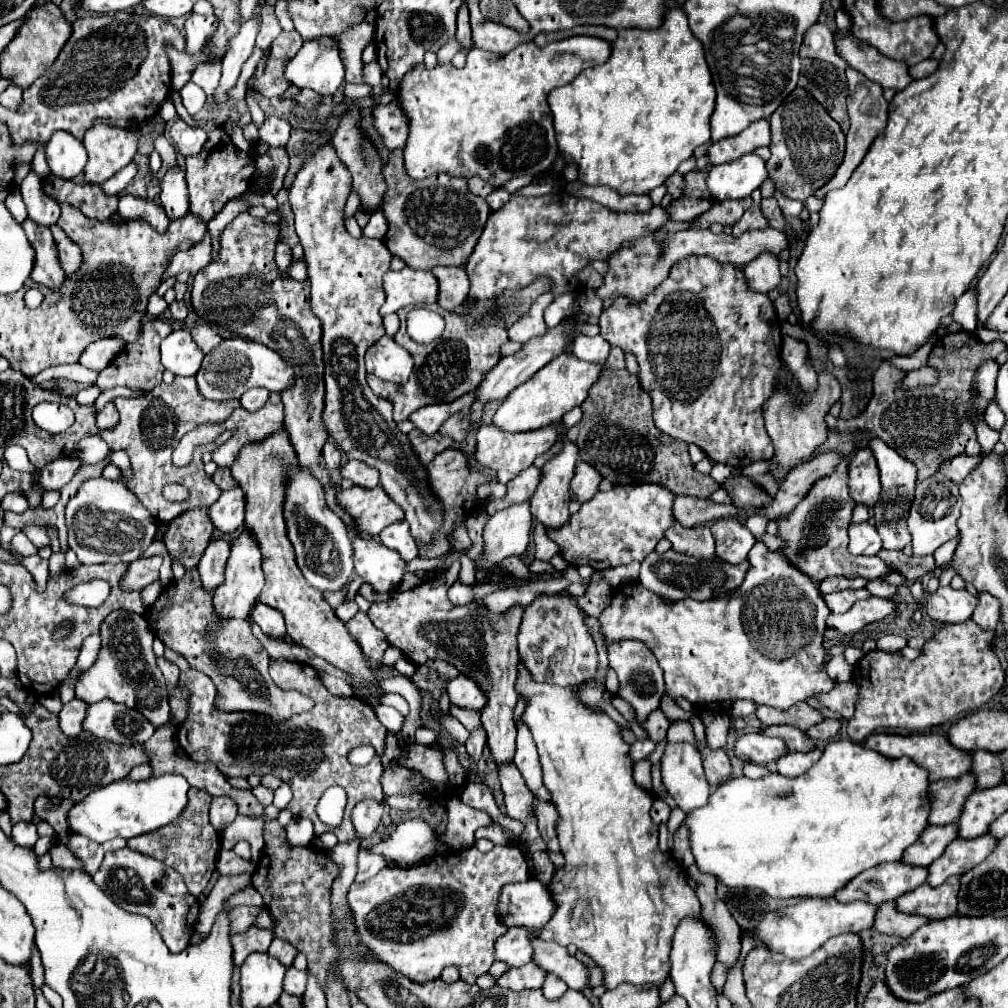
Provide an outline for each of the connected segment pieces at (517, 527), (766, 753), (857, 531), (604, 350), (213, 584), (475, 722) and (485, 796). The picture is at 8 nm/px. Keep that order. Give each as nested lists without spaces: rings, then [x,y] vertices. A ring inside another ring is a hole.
[[[529,501],[513,503],[509,509],[497,511],[485,525],[485,557],[479,563],[491,567],[509,555],[521,555],[521,551],[527,549],[531,525],[533,515]]]
[[[745,733],[737,739],[733,753],[743,761],[769,765],[787,753],[787,745],[781,739],[765,737],[761,733]]]
[[[853,523],[849,527],[849,553],[851,555],[877,555],[881,537],[871,523]]]
[[[579,335],[573,341],[573,355],[577,355],[577,359],[587,361],[587,363],[605,363],[609,349],[611,349],[611,345],[605,343],[605,339],[601,339],[601,335],[595,335],[595,337]]]
[[[213,539],[201,557],[197,571],[201,577],[201,585],[207,591],[215,591],[225,579],[225,563],[229,557],[229,545],[225,539]]]
[[[451,703],[449,709],[451,709],[451,715],[457,717],[469,732],[482,727],[479,712],[474,711],[473,709],[463,709],[463,707],[453,705],[453,703]]]
[[[465,783],[461,787],[461,801],[467,803],[469,807],[473,807],[473,809],[485,811],[491,819],[497,813],[501,813],[497,803],[495,803],[495,799],[493,799],[491,789],[485,783]]]

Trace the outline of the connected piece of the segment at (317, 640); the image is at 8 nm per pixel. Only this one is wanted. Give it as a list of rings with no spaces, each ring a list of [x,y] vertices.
[[[281,431],[281,435],[273,435],[273,439],[265,439],[265,443],[251,443],[241,453],[241,459],[231,467],[231,475],[237,481],[237,485],[245,493],[245,527],[257,541],[261,549],[261,567],[265,573],[265,587],[257,597],[257,603],[265,603],[269,607],[275,607],[283,613],[287,635],[313,655],[325,659],[339,671],[343,671],[353,687],[357,687],[357,693],[361,699],[373,701],[371,705],[379,705],[379,697],[385,695],[385,691],[377,685],[377,673],[371,669],[367,657],[363,655],[359,643],[353,641],[353,635],[347,631],[345,623],[339,621],[331,605],[323,599],[321,591],[307,585],[301,569],[295,563],[293,545],[287,539],[287,527],[283,519],[283,497],[285,497],[285,479],[289,471],[297,471],[299,461],[297,455],[289,443],[287,431]]]

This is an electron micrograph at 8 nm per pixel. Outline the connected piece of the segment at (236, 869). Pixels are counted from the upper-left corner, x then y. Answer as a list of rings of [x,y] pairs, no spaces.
[[[221,851],[217,859],[217,871],[221,875],[239,875],[239,873],[253,873],[255,863],[237,857],[233,851]]]

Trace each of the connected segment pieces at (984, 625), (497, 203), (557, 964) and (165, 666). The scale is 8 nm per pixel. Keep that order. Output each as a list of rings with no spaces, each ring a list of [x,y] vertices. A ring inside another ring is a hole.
[[[979,593],[979,603],[971,615],[971,621],[977,623],[979,629],[983,631],[993,631],[999,623],[997,619],[997,611],[999,611],[999,603],[997,599],[993,599],[991,595],[985,595],[985,593]]]
[[[501,189],[501,191],[493,191],[489,197],[487,197],[487,203],[489,203],[489,207],[493,209],[493,211],[497,211],[497,209],[501,209],[503,207],[503,203],[507,203],[509,201],[509,193],[505,191],[505,189]]]
[[[535,937],[531,945],[533,963],[537,963],[543,971],[561,977],[569,985],[569,989],[581,991],[587,987],[587,967],[575,957],[571,957],[565,947],[553,941],[541,941],[539,937]]]
[[[156,657],[156,659],[157,665],[166,679],[167,691],[170,693],[171,689],[178,684],[180,670],[175,664],[167,661],[163,657]]]

